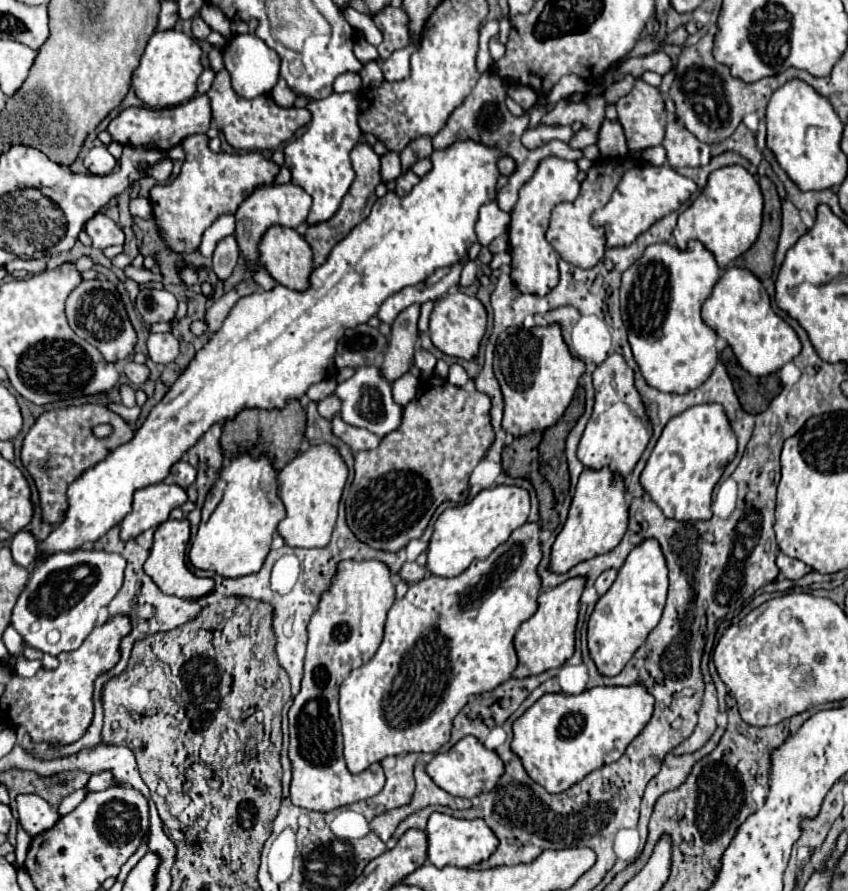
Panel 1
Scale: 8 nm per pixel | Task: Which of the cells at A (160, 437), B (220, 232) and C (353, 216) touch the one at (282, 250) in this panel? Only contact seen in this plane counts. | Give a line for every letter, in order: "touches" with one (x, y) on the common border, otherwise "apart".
A: touches (298, 290)
B: apart
C: touches (310, 247)

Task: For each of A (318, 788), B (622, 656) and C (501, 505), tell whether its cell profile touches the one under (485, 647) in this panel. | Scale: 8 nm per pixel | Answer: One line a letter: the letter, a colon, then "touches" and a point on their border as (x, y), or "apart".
A: touches (338, 700)
B: apart
C: touches (476, 558)

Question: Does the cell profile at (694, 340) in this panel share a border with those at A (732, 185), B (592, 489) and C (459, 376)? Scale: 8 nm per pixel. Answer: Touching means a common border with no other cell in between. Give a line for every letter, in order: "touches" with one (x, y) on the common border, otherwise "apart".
A: touches (703, 246)
B: apart
C: apart

